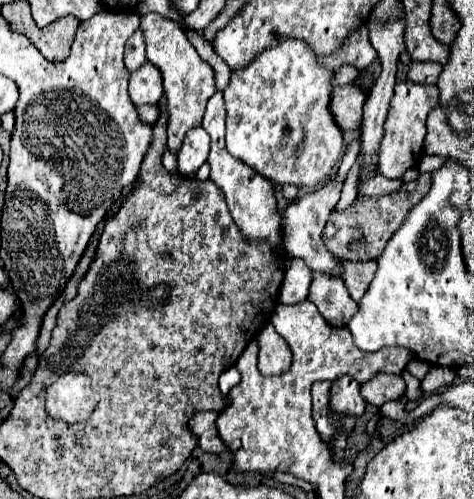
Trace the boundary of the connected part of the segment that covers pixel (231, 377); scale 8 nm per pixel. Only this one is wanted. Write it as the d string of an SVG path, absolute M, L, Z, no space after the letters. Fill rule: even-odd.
M230 367L228 371L224 371L224 373L220 375L220 391L222 391L222 395L228 395L228 391L230 391L238 381L240 381L240 373L238 373L236 367Z

